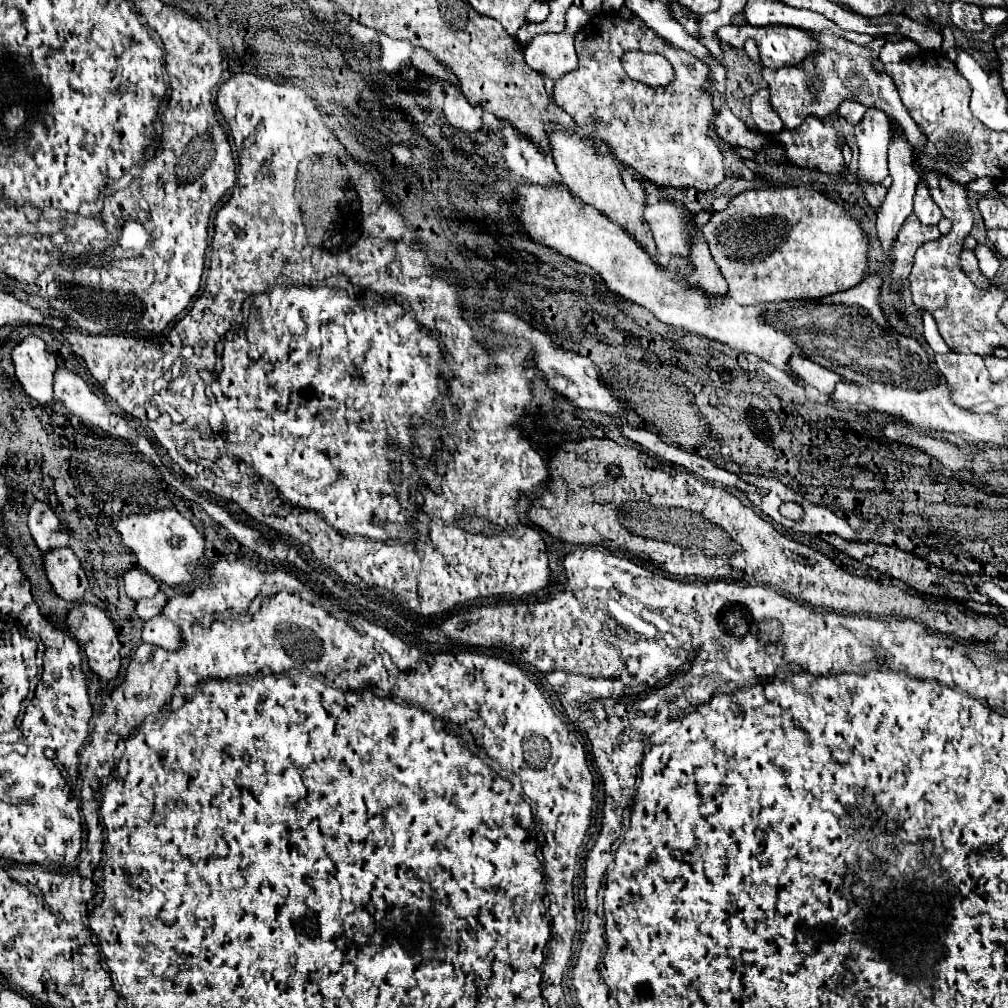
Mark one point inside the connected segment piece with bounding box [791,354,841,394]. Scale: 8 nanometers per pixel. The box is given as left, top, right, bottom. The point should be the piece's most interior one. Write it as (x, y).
(808, 373)

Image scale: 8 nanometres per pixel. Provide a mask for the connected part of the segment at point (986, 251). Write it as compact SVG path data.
M977 244L973 252L975 252L977 260L979 260L979 268L985 274L985 278L993 278L995 272L997 272L997 268L999 268L997 254L989 246L985 246L985 244Z

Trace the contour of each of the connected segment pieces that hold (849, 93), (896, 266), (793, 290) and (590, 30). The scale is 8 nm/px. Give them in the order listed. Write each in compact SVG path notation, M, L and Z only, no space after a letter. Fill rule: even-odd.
M831 30L813 32L813 36L819 40L819 52L815 56L803 60L797 66L787 66L779 70L763 70L763 78L769 82L771 104L775 112L781 116L785 129L793 130L801 126L803 118L809 114L825 118L831 112L835 112L843 100L862 101L861 98L864 96L862 94L859 96L859 90L871 90L871 94L870 91L866 94L869 106L881 108L885 110L885 114L893 116L893 120L897 120L897 124L905 128L905 140L909 140L913 150L927 144L921 128L917 128L917 122L909 116L907 108L901 104L901 98L897 94L893 80L889 80L885 72L873 72L873 60L877 60L879 50L887 42L887 36L877 36L873 38L873 42L865 46L839 38Z
M911 214L903 222L903 228L899 230L899 236L897 236L897 246L895 246L893 254L891 254L891 260L893 260L893 268L891 268L893 284L891 284L891 290L893 292L899 292L903 288L903 282L907 280L907 276L911 272L911 260L913 260L917 248L923 242L937 240L939 236L941 234L939 234L937 226L921 224L915 214Z
M777 186L741 192L729 200L723 212L715 212L711 216L711 220L703 226L703 236L729 284L729 294L739 304L755 304L761 300L821 298L843 292L857 286L869 268L869 234L863 230L861 220L849 214L833 198L827 198L823 192L803 186Z
M633 14L629 20L621 16L619 18L595 16L581 30L581 38L583 40L575 44L579 66L555 82L555 102L577 122L581 130L585 130L583 134L607 142L607 146L619 160L623 160L635 172L641 172L641 176L653 182L673 188L693 186L697 190L713 190L719 182L723 182L725 146L723 140L717 136L717 132L713 132L715 110L711 104L713 102L711 94L705 92L705 86L711 82L711 68L703 64L703 60L695 58L693 54L681 48L675 48L669 40L661 38L647 24L643 24L637 14ZM629 50L657 52L665 56L673 64L673 72L675 72L673 84L669 84L669 88L653 88L629 80L629 76L625 76L625 70L621 70L621 56Z

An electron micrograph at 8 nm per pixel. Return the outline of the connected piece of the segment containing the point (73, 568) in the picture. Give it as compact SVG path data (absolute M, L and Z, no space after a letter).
M59 548L45 554L45 572L57 596L67 602L83 602L85 590L89 586L87 574L81 568L79 558L71 548Z

